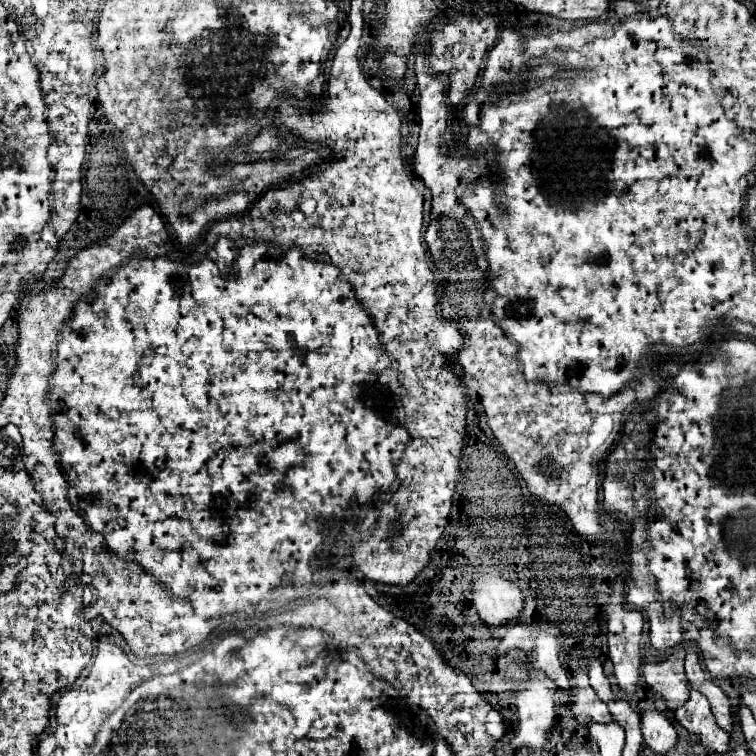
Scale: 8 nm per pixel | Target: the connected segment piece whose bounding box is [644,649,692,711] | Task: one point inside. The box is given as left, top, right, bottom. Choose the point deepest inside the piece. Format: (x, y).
(668, 679)

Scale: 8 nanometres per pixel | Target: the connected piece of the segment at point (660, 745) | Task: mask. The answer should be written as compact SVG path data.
M646 703L646 707L648 709L642 713L644 743L654 753L668 753L678 741L676 729L672 727L672 723L652 703Z

